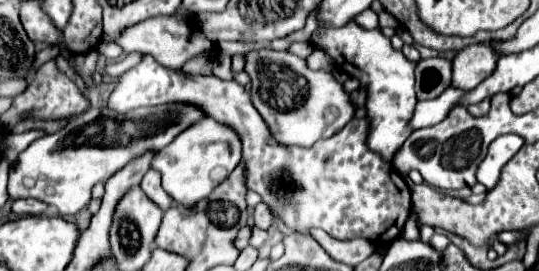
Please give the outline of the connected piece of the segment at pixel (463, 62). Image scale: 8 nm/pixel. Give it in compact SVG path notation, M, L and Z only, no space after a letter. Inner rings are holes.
M475 43L461 49L453 59L453 83L459 89L475 89L497 67L499 53L491 43Z

